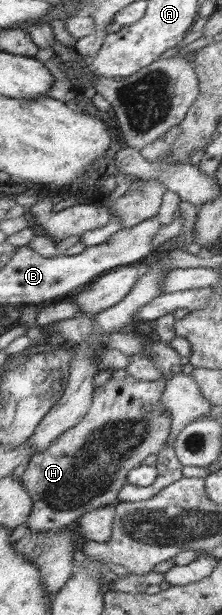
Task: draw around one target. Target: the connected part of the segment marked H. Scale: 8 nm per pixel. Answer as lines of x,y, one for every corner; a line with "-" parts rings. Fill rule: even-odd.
157,339
147,352
147,357
166,378
146,382
128,375
122,381
112,378
99,384
85,419
59,436
46,451
35,453
28,459
28,466
19,479
33,497
28,521
31,533
74,527
85,512
118,504
118,492
126,486
130,472
142,466
146,456
160,453
172,439
173,418
162,405
162,394
168,377
182,372
184,359
168,342

